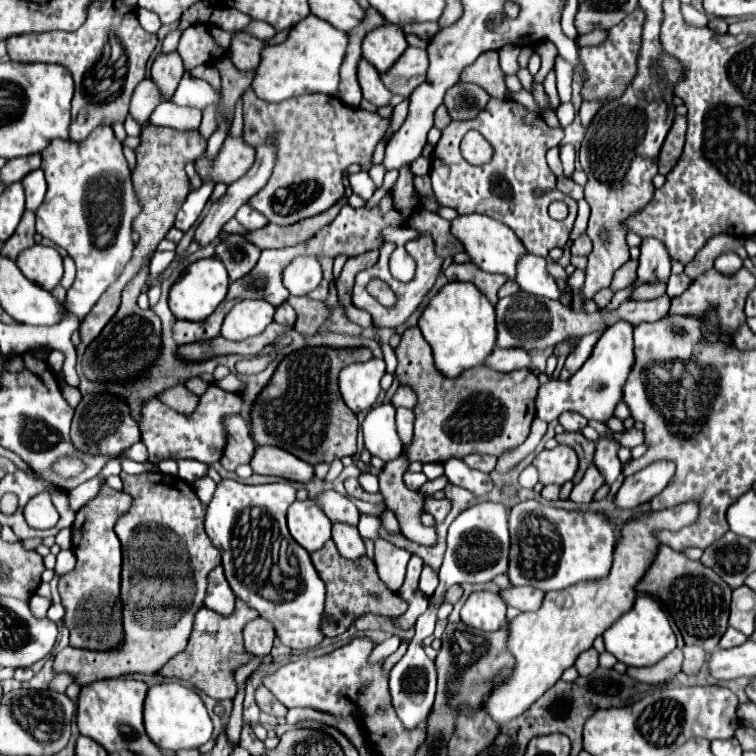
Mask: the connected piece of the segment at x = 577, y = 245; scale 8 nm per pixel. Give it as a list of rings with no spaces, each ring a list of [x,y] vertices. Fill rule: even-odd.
[[[582,233],[576,241],[572,241],[572,253],[578,253],[578,255],[590,255],[592,251],[592,241],[586,233]]]

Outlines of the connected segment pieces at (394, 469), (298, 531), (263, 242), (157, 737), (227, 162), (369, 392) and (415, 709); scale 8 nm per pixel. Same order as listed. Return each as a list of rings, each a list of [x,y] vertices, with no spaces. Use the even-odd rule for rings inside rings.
[[[404,455],[386,463],[382,473],[378,475],[380,493],[388,509],[396,515],[400,523],[400,531],[404,531],[408,539],[414,539],[424,545],[432,545],[436,541],[436,531],[432,531],[430,527],[424,527],[420,521],[420,515],[424,511],[424,497],[404,485],[402,475],[406,467],[408,467],[408,461],[404,459]]]
[[[312,499],[306,501],[294,501],[288,507],[288,529],[294,535],[294,539],[308,551],[318,551],[324,547],[324,543],[331,539],[332,523],[320,511]]]
[[[340,199],[334,207],[330,207],[330,211],[324,211],[322,215],[310,217],[310,219],[302,219],[294,225],[288,227],[280,227],[280,225],[272,225],[268,223],[262,229],[250,231],[242,237],[246,237],[252,245],[256,245],[258,249],[280,249],[280,247],[294,247],[300,243],[306,243],[312,235],[316,235],[316,231],[320,231],[322,227],[326,227],[328,223],[332,223],[332,219],[338,215],[340,207],[346,205],[348,199]]]
[[[162,683],[148,689],[144,703],[144,727],[160,749],[198,749],[212,737],[212,719],[194,689],[180,683]]]
[[[228,137],[218,153],[218,157],[210,163],[208,159],[204,159],[206,155],[202,155],[196,161],[196,171],[200,173],[202,179],[212,179],[214,183],[232,183],[236,179],[240,179],[254,163],[256,159],[256,149],[246,145],[242,141],[242,137]]]
[[[384,359],[352,363],[340,371],[340,393],[344,403],[354,411],[368,411],[380,395],[380,377],[386,373]]]
[[[420,643],[420,647],[410,647],[408,645],[406,655],[390,671],[390,697],[392,697],[392,705],[396,709],[396,715],[402,721],[404,729],[412,731],[420,723],[424,723],[424,719],[428,717],[428,713],[432,709],[434,693],[436,693],[436,667],[434,667],[434,661],[424,653],[422,643]]]

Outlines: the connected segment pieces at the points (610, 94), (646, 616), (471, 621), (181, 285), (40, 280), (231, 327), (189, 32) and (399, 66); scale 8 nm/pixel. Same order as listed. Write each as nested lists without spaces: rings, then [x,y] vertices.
[[[638,7],[632,15],[628,15],[628,19],[624,19],[622,23],[618,23],[608,31],[608,39],[602,45],[580,49],[580,59],[588,73],[588,79],[584,81],[582,87],[584,99],[614,99],[624,93],[624,89],[636,75],[636,57],[640,49],[642,23],[644,23],[644,11]]]
[[[638,594],[634,607],[624,613],[610,629],[604,631],[606,651],[612,653],[618,661],[630,667],[648,667],[658,663],[676,647],[676,635],[672,630],[668,616],[658,601],[652,596]]]
[[[478,591],[468,597],[460,615],[468,627],[480,631],[498,631],[506,625],[506,603],[496,593]]]
[[[218,257],[200,259],[196,263],[188,265],[186,271],[180,275],[180,279],[172,285],[168,303],[170,303],[170,309],[176,315],[176,319],[204,321],[224,301],[224,297],[228,293],[228,287],[230,287],[230,277],[226,273],[224,263],[220,263]]]
[[[34,245],[20,253],[18,269],[36,285],[52,291],[62,279],[62,257],[54,247]]]
[[[240,301],[226,315],[222,323],[222,337],[232,341],[244,341],[260,335],[274,319],[274,307],[264,301]]]
[[[190,25],[178,43],[178,53],[184,61],[186,71],[200,63],[210,63],[230,49],[230,33],[222,31],[222,35],[212,35],[208,25]]]
[[[408,47],[404,55],[396,61],[392,71],[382,73],[384,85],[402,97],[408,97],[420,83],[424,83],[428,71],[428,53],[426,49]]]

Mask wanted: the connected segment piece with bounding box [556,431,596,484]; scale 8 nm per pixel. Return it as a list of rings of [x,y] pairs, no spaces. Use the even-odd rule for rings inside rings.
[[[562,433],[562,435],[556,435],[556,439],[558,439],[558,443],[564,443],[564,445],[570,445],[576,453],[578,453],[578,459],[580,459],[580,467],[578,467],[578,471],[574,475],[574,483],[578,483],[580,479],[582,479],[582,475],[584,475],[584,471],[588,469],[588,465],[592,465],[592,461],[594,461],[594,451],[596,451],[596,445],[592,443],[592,441],[588,441],[584,435],[580,435],[580,433]]]

